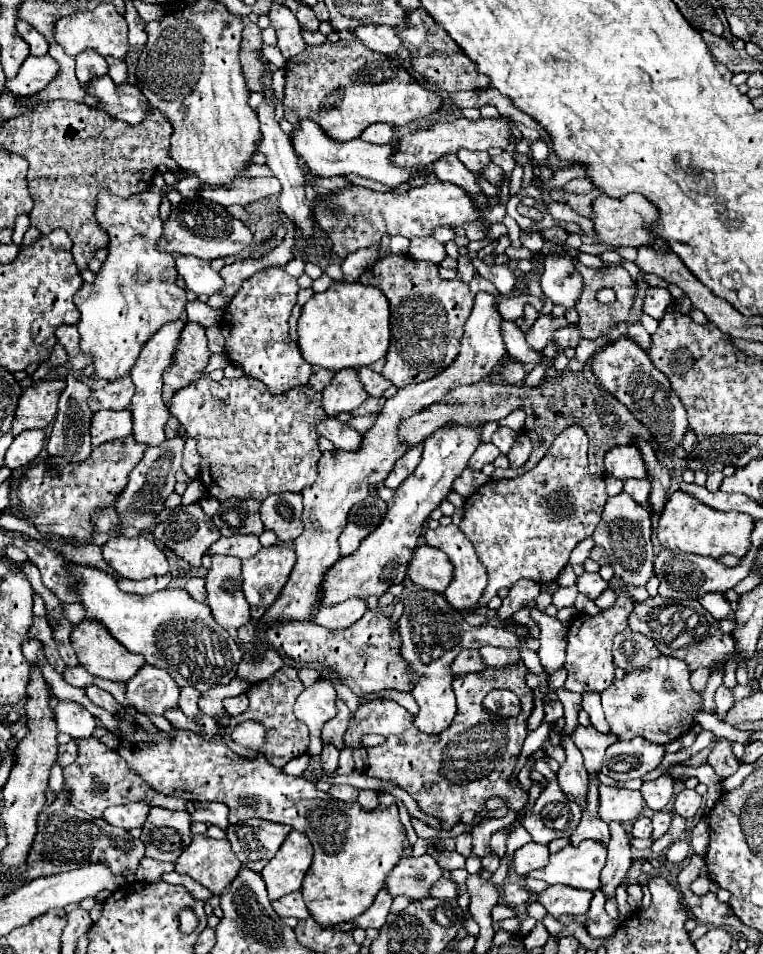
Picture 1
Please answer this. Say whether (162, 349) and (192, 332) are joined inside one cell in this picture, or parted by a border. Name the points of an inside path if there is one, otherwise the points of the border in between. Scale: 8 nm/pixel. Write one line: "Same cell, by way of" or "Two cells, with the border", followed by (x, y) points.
Two cells, with the border (169, 406), (165, 403), (162, 396), (163, 373), (173, 363), (173, 353), (185, 324)

